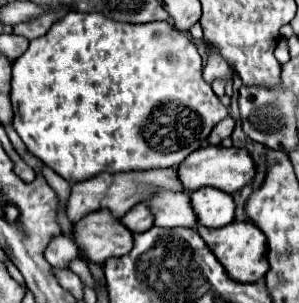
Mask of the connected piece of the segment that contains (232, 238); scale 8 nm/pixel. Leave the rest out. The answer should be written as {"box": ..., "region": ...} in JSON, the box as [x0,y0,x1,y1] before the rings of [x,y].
{"box":[197,222,269,282],"region":[[[231,222],[225,228],[199,226],[197,232],[233,280],[237,280],[237,282],[257,282],[267,274],[269,264],[267,264],[267,260],[263,260],[265,252],[267,252],[267,238],[255,224],[251,224],[251,222]]]}

